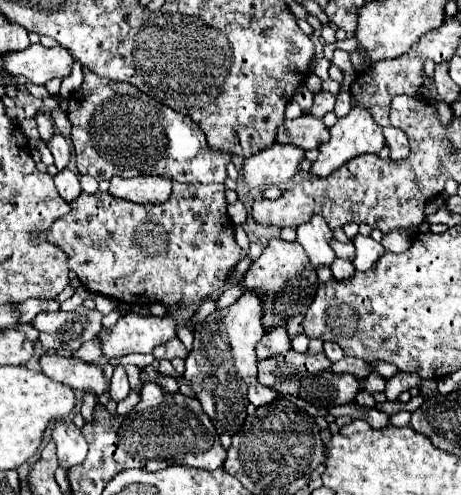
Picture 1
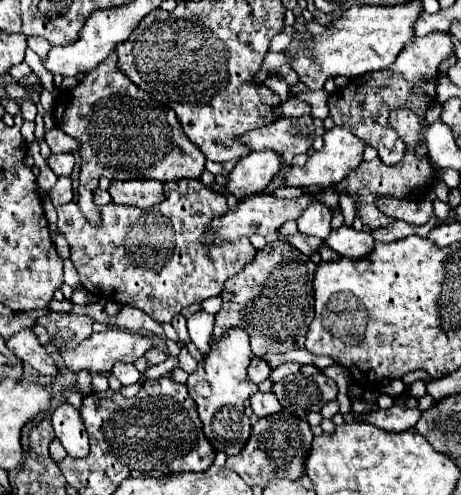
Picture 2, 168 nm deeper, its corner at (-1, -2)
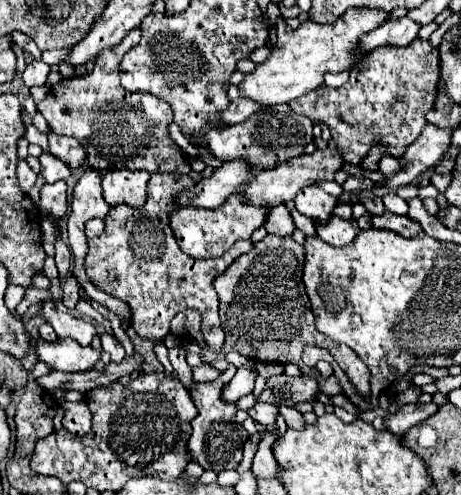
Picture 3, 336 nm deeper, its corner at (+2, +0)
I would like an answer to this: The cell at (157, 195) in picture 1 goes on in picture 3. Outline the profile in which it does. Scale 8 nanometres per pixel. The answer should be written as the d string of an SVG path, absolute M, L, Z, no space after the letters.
M108 171L102 179L104 199L110 205L130 205L142 207L148 197L148 171Z

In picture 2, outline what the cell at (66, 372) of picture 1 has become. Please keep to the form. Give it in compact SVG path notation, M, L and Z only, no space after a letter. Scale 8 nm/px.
M23 329L7 339L7 347L27 365L37 369L41 375L55 375L57 367L51 365L51 357L47 355L45 347L35 341L33 329Z

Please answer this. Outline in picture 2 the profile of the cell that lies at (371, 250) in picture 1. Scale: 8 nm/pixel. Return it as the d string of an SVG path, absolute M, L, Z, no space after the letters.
M341 225L339 229L331 231L331 235L325 239L325 243L339 255L351 257L351 259L361 259L367 257L373 251L375 239L371 233L365 231L355 231L353 227Z

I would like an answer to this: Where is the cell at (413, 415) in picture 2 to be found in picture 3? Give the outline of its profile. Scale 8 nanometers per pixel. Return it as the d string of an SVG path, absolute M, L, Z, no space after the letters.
M412 403L412 405L402 405L394 415L384 417L384 425L388 431L396 435L404 435L410 427L416 423L428 419L430 415L436 413L436 403Z

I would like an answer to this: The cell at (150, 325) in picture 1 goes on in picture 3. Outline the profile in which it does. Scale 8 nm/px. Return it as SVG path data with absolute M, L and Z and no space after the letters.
M38 341L36 355L40 361L46 361L56 371L90 371L96 361L100 361L102 351L94 347L82 347L76 341Z

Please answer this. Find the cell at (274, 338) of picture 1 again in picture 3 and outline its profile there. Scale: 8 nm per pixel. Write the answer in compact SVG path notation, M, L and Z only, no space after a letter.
M240 367L234 375L234 379L224 387L224 399L226 401L238 401L240 397L252 393L254 381L258 377L258 371L252 367Z

